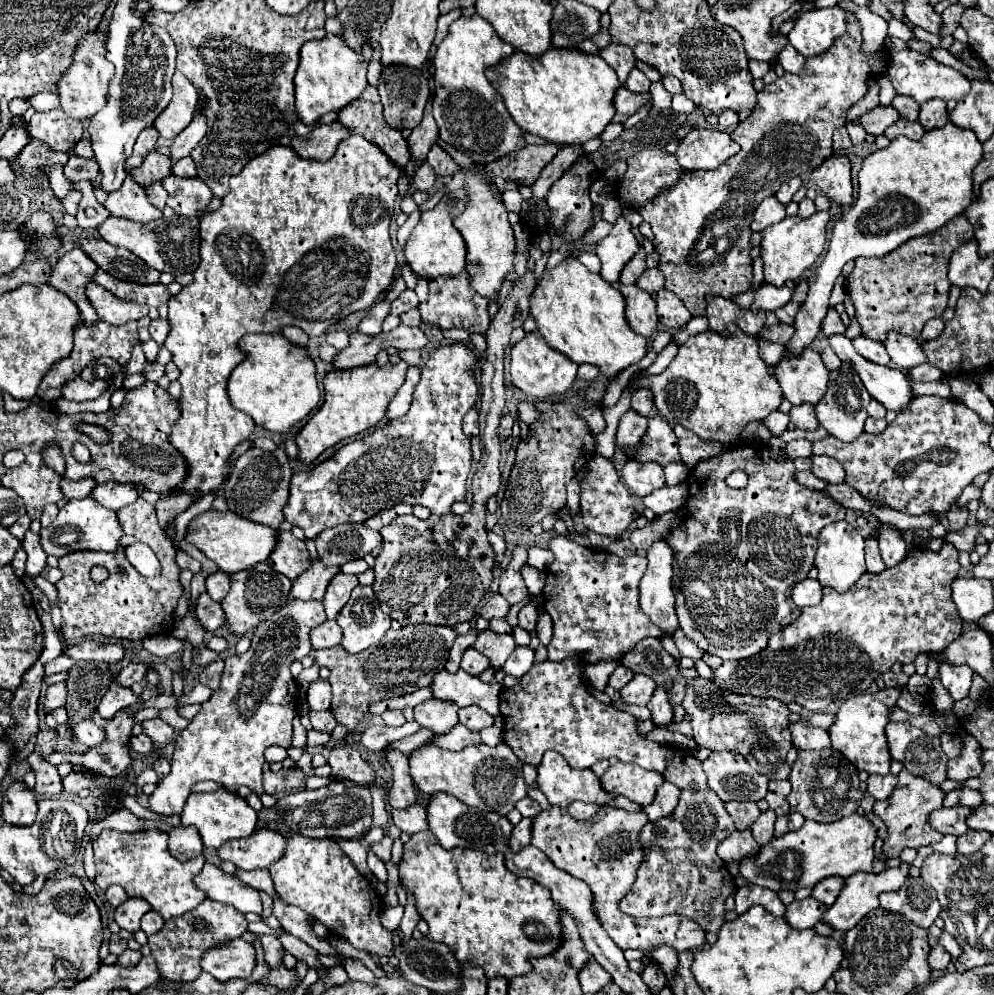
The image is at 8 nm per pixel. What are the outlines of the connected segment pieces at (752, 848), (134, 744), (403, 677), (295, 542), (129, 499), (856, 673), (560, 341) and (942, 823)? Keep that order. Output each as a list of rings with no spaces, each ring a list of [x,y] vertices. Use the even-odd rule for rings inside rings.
[[[734,830],[724,842],[718,846],[718,856],[728,864],[732,860],[740,862],[746,856],[756,856],[760,846],[752,838],[750,830]]]
[[[138,734],[130,740],[130,748],[140,754],[152,754],[152,740],[146,734]]]
[[[404,626],[400,630],[388,630],[380,644],[370,646],[368,650],[360,654],[348,654],[342,646],[334,646],[328,650],[316,650],[314,660],[318,666],[330,670],[330,684],[332,684],[332,714],[340,724],[344,724],[350,730],[356,730],[356,726],[368,716],[370,702],[388,700],[390,696],[404,696],[418,688],[430,686],[432,678],[446,666],[448,650],[452,648],[452,642],[458,634],[450,626]]]
[[[278,530],[278,538],[276,538],[276,546],[268,558],[268,564],[284,574],[290,580],[296,580],[304,570],[308,570],[310,566],[310,558],[308,558],[308,550],[306,544],[298,538],[292,536],[292,532],[284,532]]]
[[[106,482],[98,484],[92,492],[90,498],[96,500],[100,506],[118,512],[120,508],[132,504],[138,498],[136,486],[134,484],[120,484],[120,482]]]
[[[944,544],[940,552],[914,546],[914,556],[908,556],[880,574],[866,572],[848,592],[840,594],[832,588],[822,588],[824,596],[818,606],[802,608],[800,618],[784,626],[778,634],[772,634],[768,646],[756,654],[756,658],[742,658],[740,662],[724,660],[714,668],[712,682],[728,692],[776,698],[784,704],[796,702],[810,712],[824,712],[834,700],[848,698],[848,694],[854,692],[864,692],[878,674],[888,672],[894,662],[908,664],[920,652],[940,652],[962,634],[962,618],[950,598],[950,584],[956,580],[958,570],[958,550],[952,544]]]
[[[566,258],[554,268],[546,268],[530,296],[530,316],[538,324],[538,332],[546,338],[548,346],[566,354],[576,362],[588,362],[600,368],[600,374],[610,380],[620,374],[626,366],[636,360],[642,360],[646,354],[646,338],[634,334],[624,316],[624,298],[622,294],[608,282],[600,278],[600,274],[590,272],[578,258]]]
[[[954,806],[954,808],[940,808],[934,810],[928,816],[928,824],[932,824],[934,830],[938,830],[940,834],[952,834],[952,836],[962,836],[968,832],[966,826],[966,818],[972,810],[966,806]]]

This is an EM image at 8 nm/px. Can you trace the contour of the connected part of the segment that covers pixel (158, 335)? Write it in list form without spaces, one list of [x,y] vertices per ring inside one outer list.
[[[152,320],[152,324],[150,324],[150,334],[152,334],[152,338],[158,342],[158,344],[162,344],[164,340],[166,340],[166,336],[168,336],[168,330],[170,330],[170,324],[168,324],[168,320]]]

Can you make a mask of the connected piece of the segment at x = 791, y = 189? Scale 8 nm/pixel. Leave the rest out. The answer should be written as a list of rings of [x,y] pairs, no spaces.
[[[792,178],[792,180],[788,180],[788,182],[786,182],[784,186],[780,186],[780,190],[776,192],[776,200],[782,202],[784,206],[790,204],[794,192],[796,192],[800,186],[802,186],[802,180],[800,180],[800,178]]]

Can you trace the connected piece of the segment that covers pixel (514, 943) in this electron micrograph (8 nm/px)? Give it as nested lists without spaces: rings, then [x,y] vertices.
[[[430,830],[412,834],[404,844],[400,862],[400,884],[414,894],[416,910],[428,924],[428,938],[446,944],[458,962],[482,966],[488,978],[524,976],[532,970],[530,958],[548,956],[560,944],[560,916],[550,898],[550,890],[530,878],[520,878],[504,866],[504,854],[484,854],[470,848],[444,850]]]

